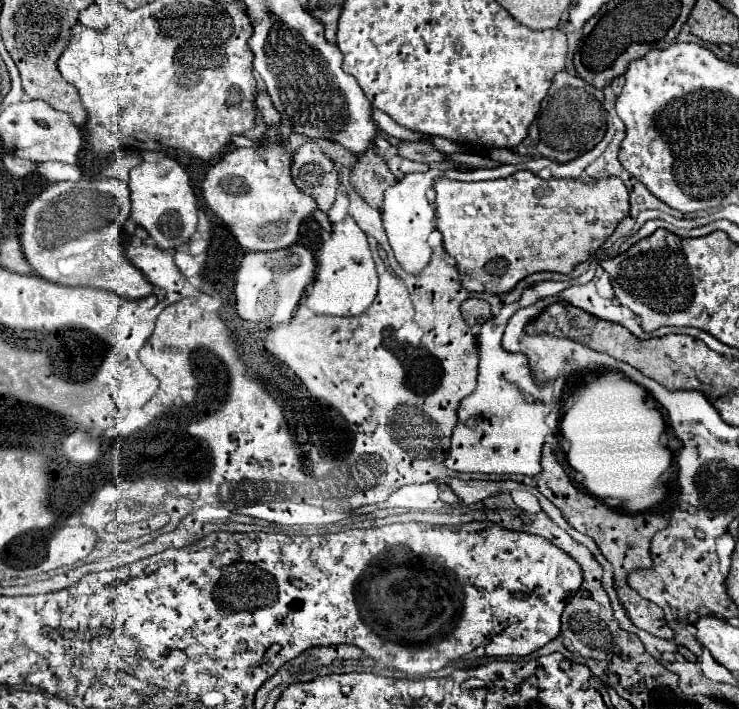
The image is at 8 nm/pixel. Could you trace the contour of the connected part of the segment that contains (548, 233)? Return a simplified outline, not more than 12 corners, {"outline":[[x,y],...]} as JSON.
{"outline":[[618,177],[436,179],[468,291],[570,275],[628,215]]}

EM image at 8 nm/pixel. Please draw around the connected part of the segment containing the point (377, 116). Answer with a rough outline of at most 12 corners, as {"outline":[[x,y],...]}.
{"outline":[[372,109],[372,121],[384,135],[402,141],[422,141],[428,135],[414,133],[394,123],[380,109]]}

